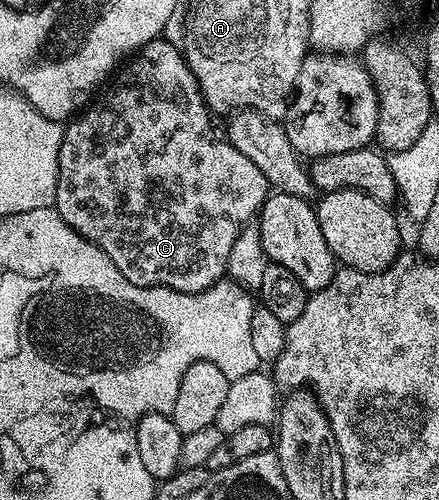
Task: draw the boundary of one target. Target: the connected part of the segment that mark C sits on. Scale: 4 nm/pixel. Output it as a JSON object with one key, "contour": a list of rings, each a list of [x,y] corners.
{"contour":[[[173,42],[161,43],[144,44],[141,51],[116,73],[112,83],[84,111],[72,117],[64,125],[63,146],[59,146],[59,174],[57,175],[55,207],[57,213],[69,226],[80,236],[87,238],[95,246],[99,246],[103,254],[107,254],[107,258],[111,258],[111,262],[119,266],[119,274],[123,274],[127,282],[144,288],[174,288],[180,292],[206,292],[211,285],[216,284],[226,275],[231,246],[235,246],[235,238],[239,238],[242,228],[252,221],[249,219],[252,216],[254,219],[260,213],[261,207],[265,205],[265,199],[271,195],[271,189],[263,170],[248,163],[245,156],[239,154],[239,150],[235,150],[235,146],[230,144],[228,139],[212,140],[209,136],[201,136],[201,128],[207,127],[211,119],[211,113],[206,108],[204,100],[201,99],[201,87],[197,84],[197,79],[193,77],[193,72],[186,64],[178,45]]]}

